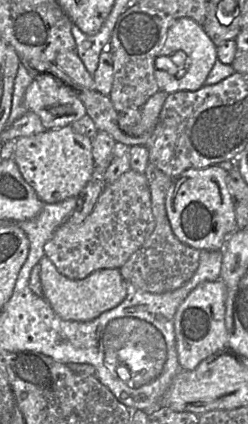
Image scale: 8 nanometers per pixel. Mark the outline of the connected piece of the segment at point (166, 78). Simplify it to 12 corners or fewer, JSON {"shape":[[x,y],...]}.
{"shape":[[176,19],[157,57],[182,51],[190,65],[181,78],[155,68],[167,94],[203,87],[217,46],[203,26]]}

